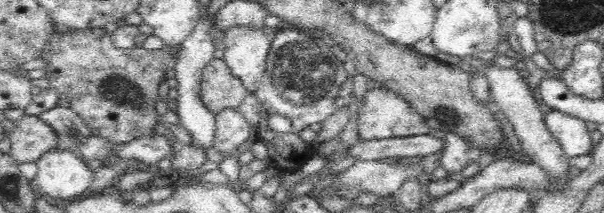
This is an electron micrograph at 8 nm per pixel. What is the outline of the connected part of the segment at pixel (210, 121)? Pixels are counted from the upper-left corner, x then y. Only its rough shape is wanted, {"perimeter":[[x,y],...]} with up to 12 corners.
{"perimeter":[[202,16],[181,43],[173,76],[190,145],[207,155],[215,113],[201,98],[204,68],[214,59],[213,19]]}

